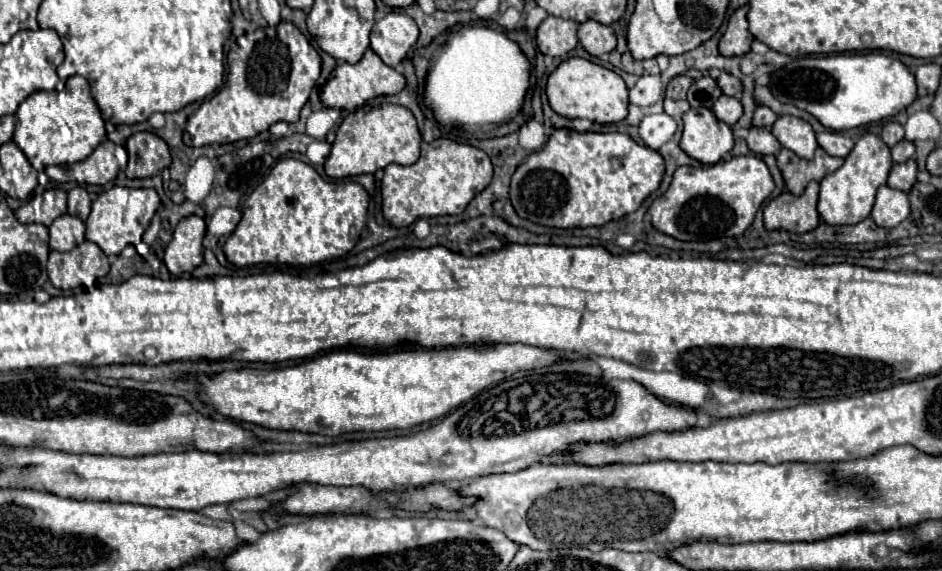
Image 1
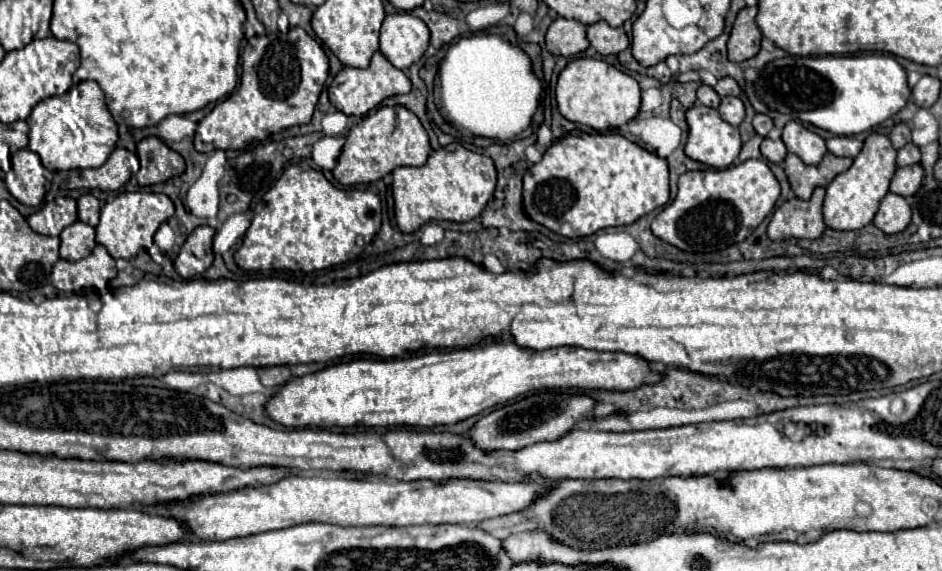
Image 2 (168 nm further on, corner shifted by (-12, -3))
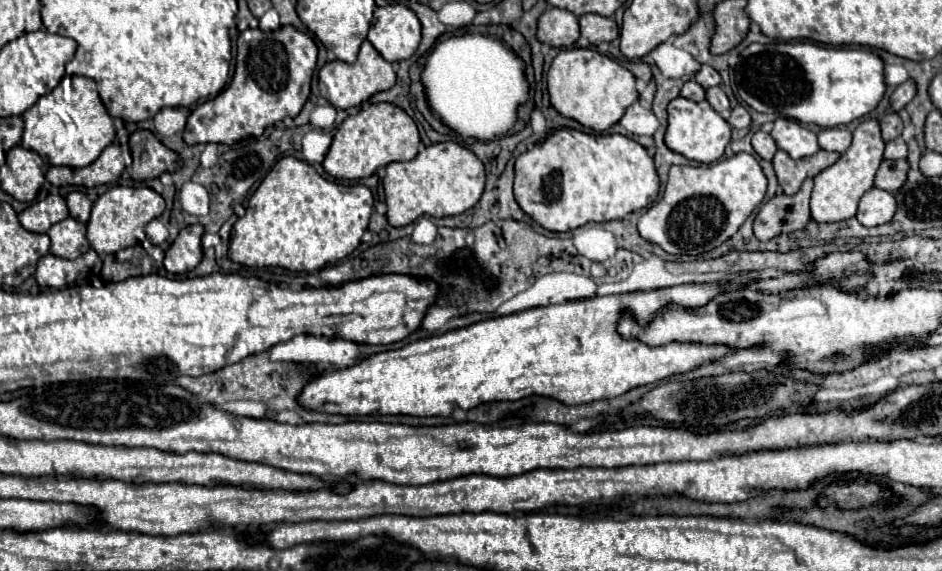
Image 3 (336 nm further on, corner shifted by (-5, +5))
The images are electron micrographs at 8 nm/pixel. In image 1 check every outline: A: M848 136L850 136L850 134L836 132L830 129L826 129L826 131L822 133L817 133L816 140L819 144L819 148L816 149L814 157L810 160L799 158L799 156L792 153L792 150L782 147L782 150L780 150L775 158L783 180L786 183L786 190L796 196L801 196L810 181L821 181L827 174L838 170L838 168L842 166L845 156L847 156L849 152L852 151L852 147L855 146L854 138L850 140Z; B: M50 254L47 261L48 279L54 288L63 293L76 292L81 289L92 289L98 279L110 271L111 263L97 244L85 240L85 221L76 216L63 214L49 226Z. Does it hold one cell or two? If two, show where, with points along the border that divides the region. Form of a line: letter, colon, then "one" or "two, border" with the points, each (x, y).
A: two, border (819, 147), (831, 155), (844, 157)
B: two, border (85, 241), (67, 251), (54, 249), (50, 251)

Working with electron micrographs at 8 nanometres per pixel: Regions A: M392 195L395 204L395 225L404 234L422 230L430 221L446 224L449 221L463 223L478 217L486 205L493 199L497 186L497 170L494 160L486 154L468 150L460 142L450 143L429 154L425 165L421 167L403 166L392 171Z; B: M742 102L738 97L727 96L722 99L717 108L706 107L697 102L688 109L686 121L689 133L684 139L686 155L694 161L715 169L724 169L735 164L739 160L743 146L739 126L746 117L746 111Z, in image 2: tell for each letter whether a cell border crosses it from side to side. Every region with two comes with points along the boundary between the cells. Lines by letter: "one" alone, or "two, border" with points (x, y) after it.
A: one
B: two, border (717, 108), (717, 112), (729, 124), (738, 127)

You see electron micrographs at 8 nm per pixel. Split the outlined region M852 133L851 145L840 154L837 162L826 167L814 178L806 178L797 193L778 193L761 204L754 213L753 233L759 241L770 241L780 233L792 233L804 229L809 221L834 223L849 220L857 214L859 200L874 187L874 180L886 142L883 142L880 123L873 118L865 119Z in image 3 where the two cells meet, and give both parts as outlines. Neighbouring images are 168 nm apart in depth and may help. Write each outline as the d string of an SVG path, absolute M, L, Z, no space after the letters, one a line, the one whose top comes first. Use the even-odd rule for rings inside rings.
M873 118L865 119L852 133L851 145L840 154L837 162L826 167L814 177L810 197L810 213L817 223L834 223L849 220L857 214L859 200L866 191L874 187L874 180L881 161L886 142L883 142L880 123Z
M806 178L797 193L778 193L761 204L754 213L753 233L759 241L770 241L780 233L804 229L812 220L810 197L814 178Z

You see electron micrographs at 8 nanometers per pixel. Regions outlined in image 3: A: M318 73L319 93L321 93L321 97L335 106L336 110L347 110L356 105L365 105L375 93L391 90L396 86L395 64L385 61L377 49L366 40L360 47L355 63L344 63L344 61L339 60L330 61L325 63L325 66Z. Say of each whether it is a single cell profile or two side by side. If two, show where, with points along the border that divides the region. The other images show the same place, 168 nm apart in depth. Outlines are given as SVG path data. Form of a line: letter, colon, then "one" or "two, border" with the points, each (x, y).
A: one

